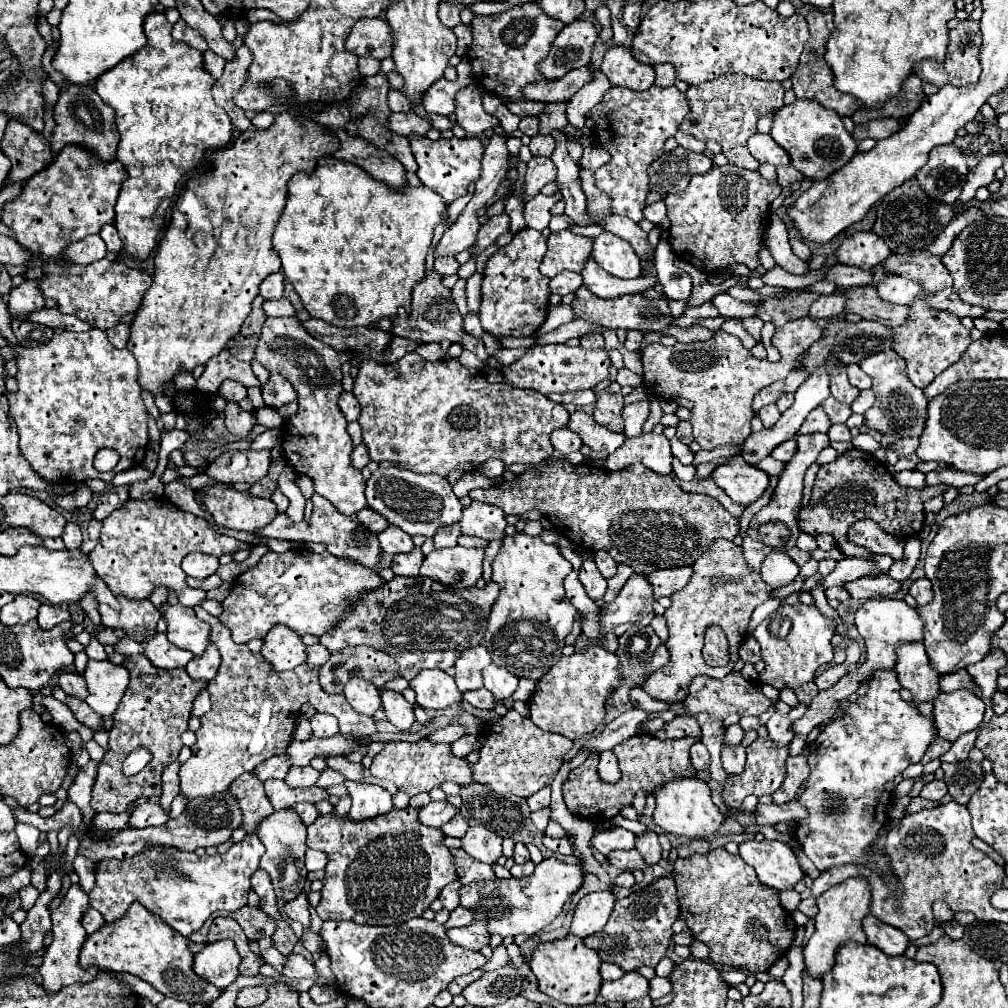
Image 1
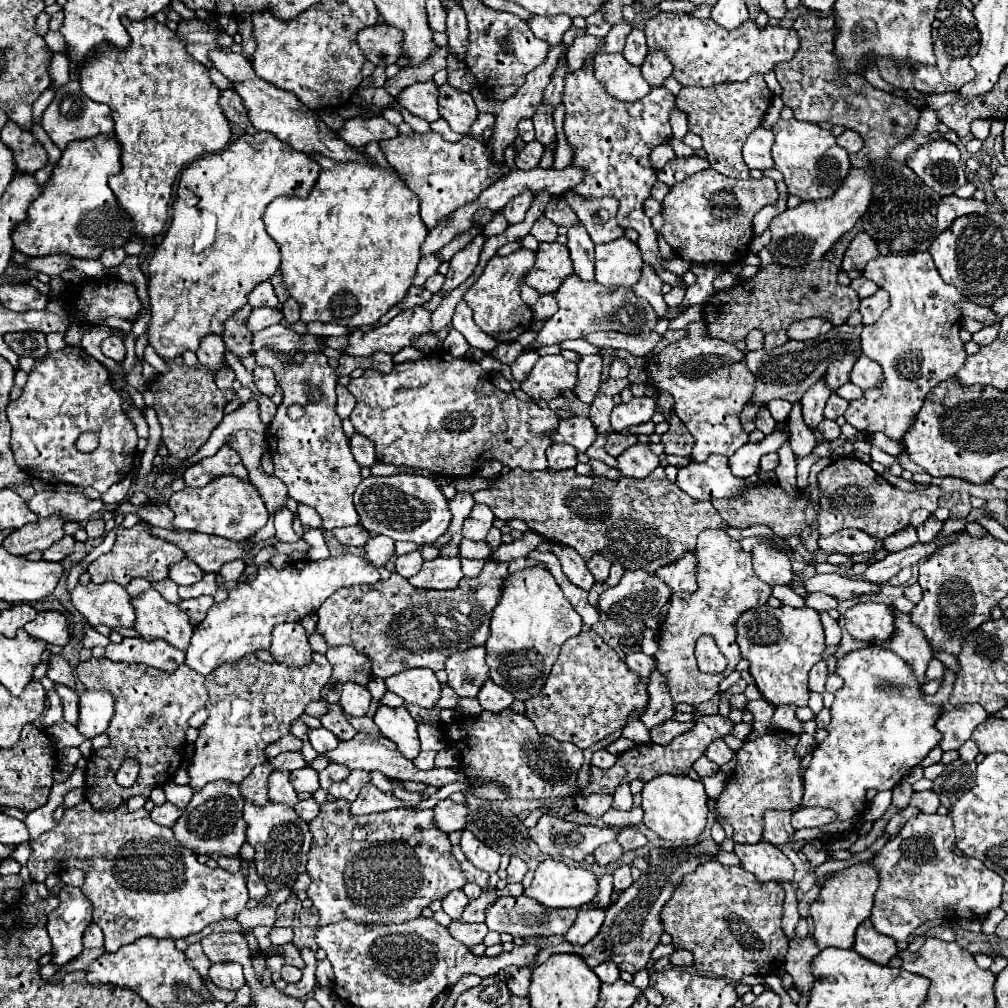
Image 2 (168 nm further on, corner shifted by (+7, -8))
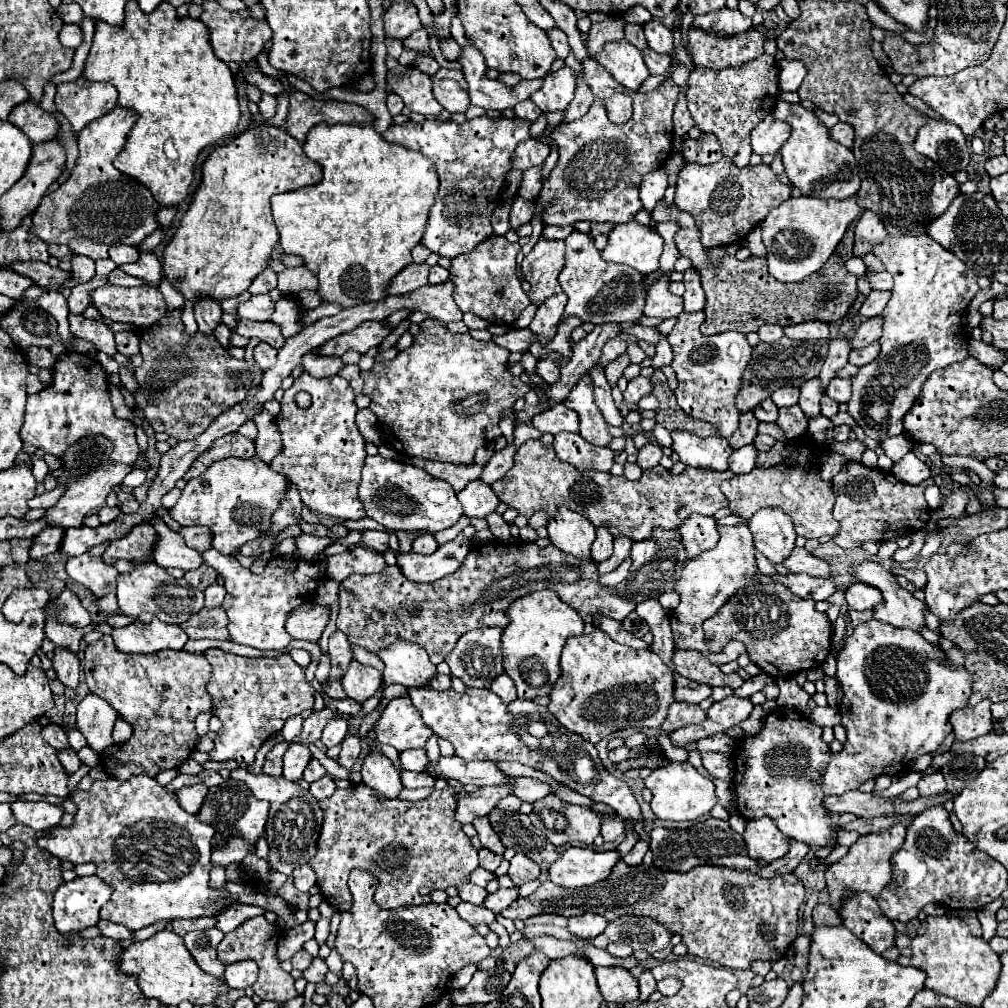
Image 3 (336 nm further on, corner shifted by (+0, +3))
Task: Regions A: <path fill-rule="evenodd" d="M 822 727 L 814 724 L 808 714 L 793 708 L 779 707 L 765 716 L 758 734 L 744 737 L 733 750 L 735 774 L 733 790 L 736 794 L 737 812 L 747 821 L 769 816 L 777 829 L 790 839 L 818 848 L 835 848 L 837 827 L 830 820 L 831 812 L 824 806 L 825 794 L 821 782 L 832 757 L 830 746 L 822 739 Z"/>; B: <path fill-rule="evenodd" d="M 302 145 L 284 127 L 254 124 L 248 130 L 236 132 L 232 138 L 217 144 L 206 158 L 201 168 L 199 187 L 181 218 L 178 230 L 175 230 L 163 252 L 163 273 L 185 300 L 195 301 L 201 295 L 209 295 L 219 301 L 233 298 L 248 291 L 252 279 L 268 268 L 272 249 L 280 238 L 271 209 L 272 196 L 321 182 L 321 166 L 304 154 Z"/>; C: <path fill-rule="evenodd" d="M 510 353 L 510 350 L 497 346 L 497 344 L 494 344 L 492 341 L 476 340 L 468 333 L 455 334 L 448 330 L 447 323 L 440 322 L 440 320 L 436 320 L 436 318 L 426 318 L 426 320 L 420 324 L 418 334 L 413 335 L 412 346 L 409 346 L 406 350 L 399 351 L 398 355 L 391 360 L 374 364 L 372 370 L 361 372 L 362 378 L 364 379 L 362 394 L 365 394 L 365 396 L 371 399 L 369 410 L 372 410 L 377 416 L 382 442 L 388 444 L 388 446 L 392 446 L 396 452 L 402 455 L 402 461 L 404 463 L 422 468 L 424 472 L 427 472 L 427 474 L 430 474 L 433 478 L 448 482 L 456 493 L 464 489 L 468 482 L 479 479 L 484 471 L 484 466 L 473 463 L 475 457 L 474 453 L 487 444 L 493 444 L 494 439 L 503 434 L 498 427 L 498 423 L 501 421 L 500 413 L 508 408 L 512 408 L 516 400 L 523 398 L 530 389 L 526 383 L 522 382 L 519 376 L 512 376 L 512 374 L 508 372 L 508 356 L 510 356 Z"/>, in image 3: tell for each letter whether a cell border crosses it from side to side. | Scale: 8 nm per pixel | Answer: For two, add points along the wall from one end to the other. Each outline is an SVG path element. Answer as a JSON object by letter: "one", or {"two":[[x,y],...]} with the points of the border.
{"A":"one","B":"one","C":{"two":[[402,458],[419,456],[456,465],[473,463]]}}

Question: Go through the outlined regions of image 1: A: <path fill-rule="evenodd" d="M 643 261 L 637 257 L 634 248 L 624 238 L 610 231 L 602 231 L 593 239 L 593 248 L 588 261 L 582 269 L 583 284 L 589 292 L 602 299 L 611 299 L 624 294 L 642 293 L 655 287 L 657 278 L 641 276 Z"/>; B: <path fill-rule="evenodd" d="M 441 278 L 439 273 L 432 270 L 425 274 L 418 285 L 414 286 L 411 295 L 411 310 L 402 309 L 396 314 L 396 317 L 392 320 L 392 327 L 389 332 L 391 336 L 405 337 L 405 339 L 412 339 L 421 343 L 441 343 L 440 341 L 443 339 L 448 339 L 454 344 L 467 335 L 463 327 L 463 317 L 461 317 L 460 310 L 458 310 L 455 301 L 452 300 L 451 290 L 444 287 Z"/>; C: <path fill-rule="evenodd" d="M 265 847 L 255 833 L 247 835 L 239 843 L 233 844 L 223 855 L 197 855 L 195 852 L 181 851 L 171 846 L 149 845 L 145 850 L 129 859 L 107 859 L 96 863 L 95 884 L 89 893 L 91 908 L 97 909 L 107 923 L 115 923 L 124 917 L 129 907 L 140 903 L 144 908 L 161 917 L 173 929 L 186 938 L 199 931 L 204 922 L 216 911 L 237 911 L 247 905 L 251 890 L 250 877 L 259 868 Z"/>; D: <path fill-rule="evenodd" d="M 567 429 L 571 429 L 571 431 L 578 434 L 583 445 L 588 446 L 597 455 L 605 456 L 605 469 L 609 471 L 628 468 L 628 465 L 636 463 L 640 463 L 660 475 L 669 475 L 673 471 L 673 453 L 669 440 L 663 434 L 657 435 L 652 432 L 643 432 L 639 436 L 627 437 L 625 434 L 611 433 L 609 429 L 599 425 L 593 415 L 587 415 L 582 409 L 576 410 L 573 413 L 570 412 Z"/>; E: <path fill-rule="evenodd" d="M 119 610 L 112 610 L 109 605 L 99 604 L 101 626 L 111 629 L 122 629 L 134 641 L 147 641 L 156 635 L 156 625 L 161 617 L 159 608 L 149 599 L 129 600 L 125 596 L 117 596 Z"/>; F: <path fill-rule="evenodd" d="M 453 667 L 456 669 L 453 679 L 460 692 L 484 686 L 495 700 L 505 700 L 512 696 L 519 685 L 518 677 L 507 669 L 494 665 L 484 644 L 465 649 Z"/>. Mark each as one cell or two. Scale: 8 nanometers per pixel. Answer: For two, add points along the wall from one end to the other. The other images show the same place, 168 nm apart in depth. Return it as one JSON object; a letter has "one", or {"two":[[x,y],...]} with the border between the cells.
{"A":{"two":[[591,253],[595,261],[614,276],[619,278],[640,276]]},"B":"one","C":"one","D":{"two":[[626,436],[614,452],[604,455]]},"E":"one","F":{"two":[[493,662],[482,670],[483,685]]}}

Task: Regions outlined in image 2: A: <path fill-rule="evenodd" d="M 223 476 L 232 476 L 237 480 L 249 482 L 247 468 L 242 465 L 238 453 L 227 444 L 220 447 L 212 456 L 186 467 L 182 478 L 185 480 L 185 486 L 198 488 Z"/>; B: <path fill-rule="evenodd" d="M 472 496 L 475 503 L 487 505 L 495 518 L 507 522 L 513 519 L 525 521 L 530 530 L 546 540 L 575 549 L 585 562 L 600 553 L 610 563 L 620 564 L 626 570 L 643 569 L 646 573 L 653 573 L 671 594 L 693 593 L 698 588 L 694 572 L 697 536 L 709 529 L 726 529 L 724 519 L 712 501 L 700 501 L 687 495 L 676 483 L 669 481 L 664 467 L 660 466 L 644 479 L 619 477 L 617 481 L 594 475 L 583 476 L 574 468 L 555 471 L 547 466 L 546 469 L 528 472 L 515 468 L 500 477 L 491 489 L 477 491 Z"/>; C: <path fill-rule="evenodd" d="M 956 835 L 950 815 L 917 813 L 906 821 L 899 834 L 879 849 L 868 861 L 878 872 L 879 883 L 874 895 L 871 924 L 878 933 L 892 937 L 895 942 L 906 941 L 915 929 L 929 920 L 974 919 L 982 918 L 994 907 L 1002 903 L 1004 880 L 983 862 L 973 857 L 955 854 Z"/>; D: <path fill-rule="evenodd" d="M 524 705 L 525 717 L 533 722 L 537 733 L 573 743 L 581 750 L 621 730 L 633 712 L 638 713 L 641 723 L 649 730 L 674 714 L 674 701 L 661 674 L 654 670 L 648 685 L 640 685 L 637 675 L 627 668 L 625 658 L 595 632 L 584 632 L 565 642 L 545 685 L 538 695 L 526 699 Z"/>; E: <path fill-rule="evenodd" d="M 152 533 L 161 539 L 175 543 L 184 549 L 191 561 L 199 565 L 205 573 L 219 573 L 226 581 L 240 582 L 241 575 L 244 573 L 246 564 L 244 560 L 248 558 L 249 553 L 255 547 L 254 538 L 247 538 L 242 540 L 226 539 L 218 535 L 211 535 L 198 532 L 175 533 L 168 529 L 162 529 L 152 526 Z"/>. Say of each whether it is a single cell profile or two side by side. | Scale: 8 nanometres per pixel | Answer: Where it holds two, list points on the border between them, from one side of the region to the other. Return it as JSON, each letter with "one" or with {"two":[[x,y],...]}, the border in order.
{"A":"one","B":{"two":[[694,552],[687,552],[679,560],[665,566],[660,566],[653,573]]},"C":"one","D":{"two":[[646,685],[647,701],[640,716]]},"E":{"two":[[243,560],[227,561],[218,572]]}}

